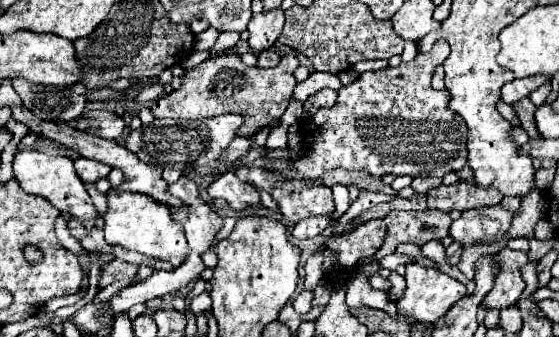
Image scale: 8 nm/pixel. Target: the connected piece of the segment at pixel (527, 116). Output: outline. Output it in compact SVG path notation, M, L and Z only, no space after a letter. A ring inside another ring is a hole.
M521 99L519 103L515 103L515 107L513 107L515 111L517 111L517 115L519 115L519 119L521 119L521 125L523 125L523 129L527 131L527 135L531 137L531 139L541 139L541 135L539 135L539 131L537 131L537 127L535 127L535 105L531 103L531 99Z

